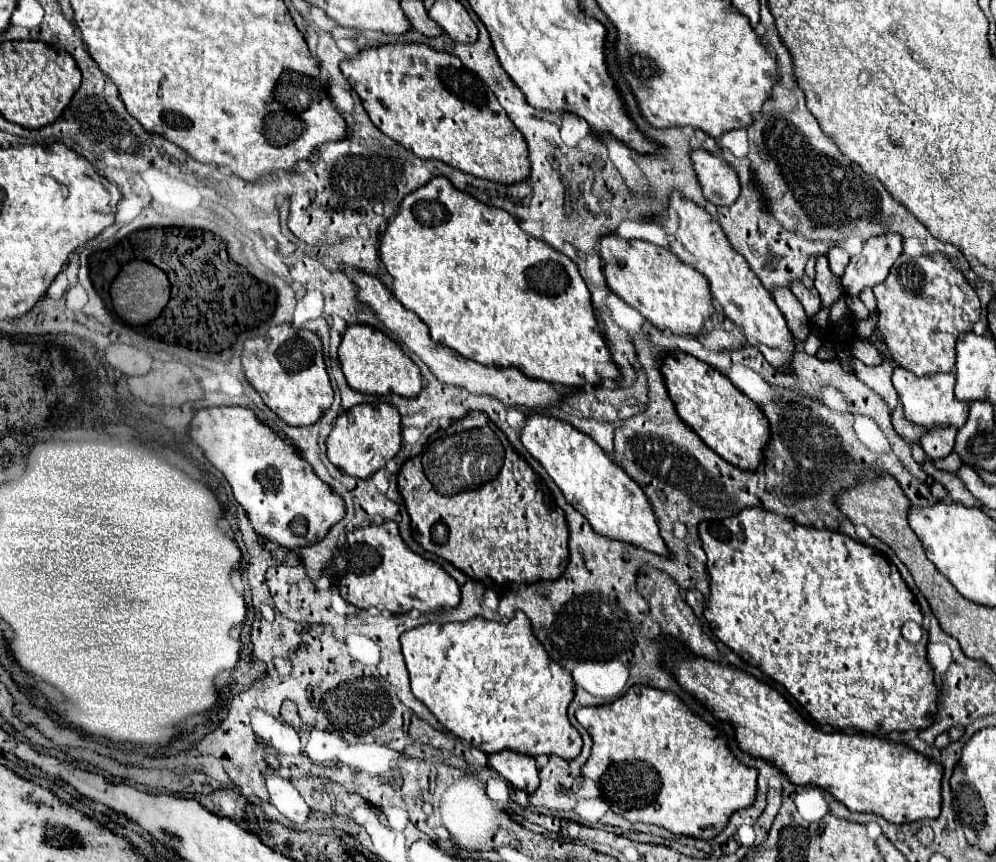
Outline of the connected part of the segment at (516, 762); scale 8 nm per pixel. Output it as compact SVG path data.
M502 750L498 754L490 754L488 760L490 766L500 776L504 776L516 790L526 790L528 794L532 794L538 788L540 778L532 756L514 750Z

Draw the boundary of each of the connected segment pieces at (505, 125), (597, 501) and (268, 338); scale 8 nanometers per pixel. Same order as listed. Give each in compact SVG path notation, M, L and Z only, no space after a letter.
M386 44L380 48L362 50L358 56L342 62L340 68L350 86L362 98L370 120L386 136L412 150L416 156L426 160L442 160L462 172L500 184L518 184L530 178L530 160L524 136L514 124L510 124L508 114L492 90L488 106L488 88L456 56L448 52L436 52L424 44Z
M532 414L526 418L520 440L526 450L544 466L566 500L590 522L596 534L634 544L664 558L670 554L660 536L654 510L644 490L620 466L616 466L604 454L604 450L584 432L558 418Z
M280 324L264 336L248 338L242 350L242 366L248 382L262 396L264 404L290 426L308 426L332 404L332 386L324 364L324 348L316 332Z

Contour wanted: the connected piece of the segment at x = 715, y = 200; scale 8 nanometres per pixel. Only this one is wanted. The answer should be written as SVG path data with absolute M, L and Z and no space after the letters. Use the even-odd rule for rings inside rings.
M692 150L694 170L704 196L716 206L730 206L740 196L740 182L736 170L720 156L706 150Z

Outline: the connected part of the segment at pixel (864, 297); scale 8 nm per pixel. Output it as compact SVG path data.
M866 287L863 291L859 294L859 298L864 303L864 305L869 310L870 314L874 314L877 310L877 302L876 297L871 288Z

